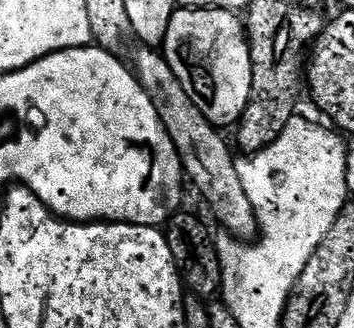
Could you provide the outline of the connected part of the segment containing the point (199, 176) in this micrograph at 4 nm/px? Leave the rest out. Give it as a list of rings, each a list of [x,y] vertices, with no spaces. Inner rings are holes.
[[[152,47],[137,48],[136,58],[130,61],[141,87],[150,95],[154,103],[154,111],[158,111],[158,119],[162,119],[162,127],[166,127],[166,135],[174,143],[184,168],[185,178],[204,196],[206,204],[212,208],[212,213],[236,237],[255,238],[258,233],[254,207],[250,207],[250,199],[246,199],[246,191],[242,191],[242,181],[238,179],[236,161],[232,157],[233,146],[224,142],[219,128],[211,125],[194,107],[194,99],[186,95],[186,87],[178,83],[178,75],[170,71],[170,63],[163,52]]]

